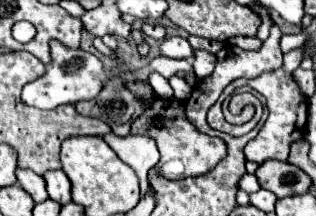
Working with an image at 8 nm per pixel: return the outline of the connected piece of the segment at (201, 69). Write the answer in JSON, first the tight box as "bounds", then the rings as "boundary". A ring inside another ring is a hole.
{"bounds":[194,51,216,79],"boundary":[[[196,51],[194,53],[194,71],[198,79],[204,79],[212,73],[212,67],[216,65],[216,57],[208,51]]]}

